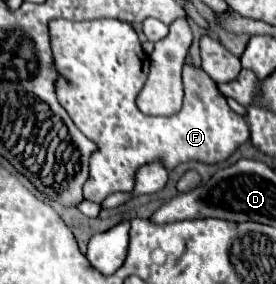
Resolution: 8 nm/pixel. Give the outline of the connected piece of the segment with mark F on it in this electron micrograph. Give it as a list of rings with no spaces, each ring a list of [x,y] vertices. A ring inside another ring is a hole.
[[[56,18],[48,24],[50,28],[50,44],[54,66],[58,70],[58,78],[54,82],[56,96],[62,108],[68,112],[76,128],[92,138],[98,146],[90,156],[90,176],[84,184],[84,198],[92,202],[102,202],[106,196],[114,192],[132,192],[134,188],[134,170],[142,164],[162,162],[166,170],[172,170],[184,162],[204,162],[218,164],[224,162],[236,148],[240,148],[250,138],[248,124],[242,116],[230,110],[226,104],[226,96],[218,90],[216,82],[202,70],[192,64],[184,66],[184,106],[174,116],[146,116],[136,106],[136,96],[146,82],[150,60],[142,50],[136,30],[122,20],[116,18],[100,18],[92,22],[70,22]]]

